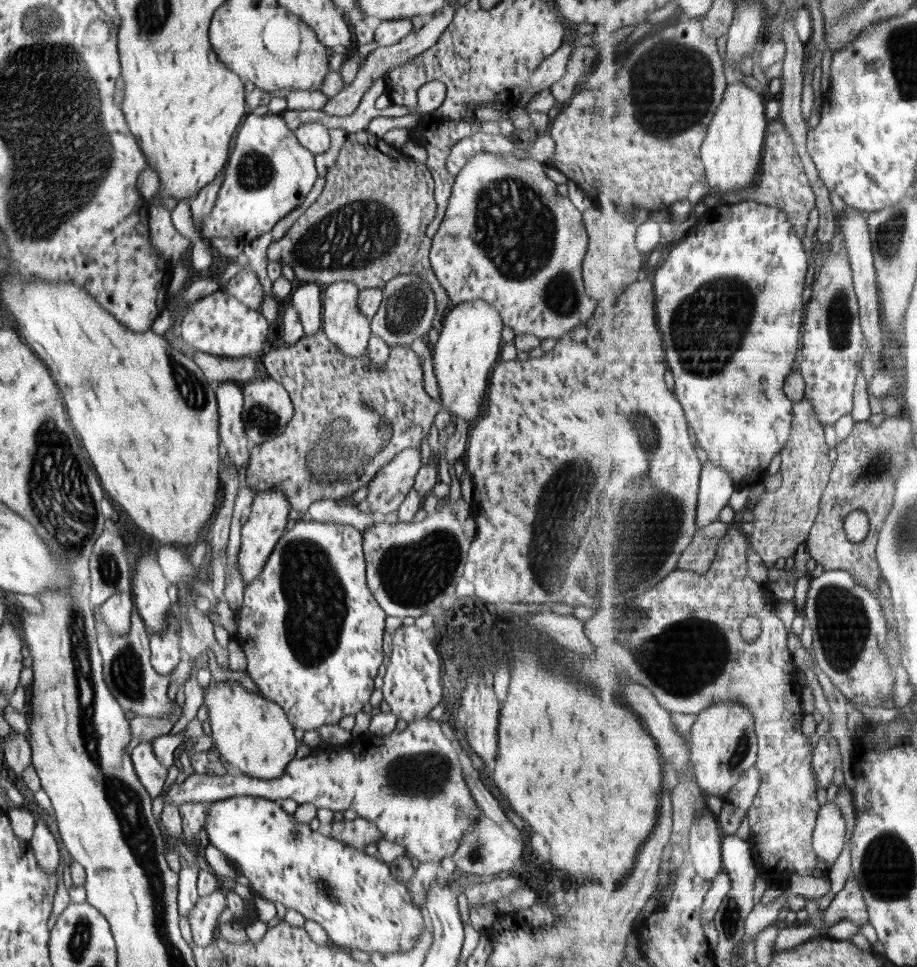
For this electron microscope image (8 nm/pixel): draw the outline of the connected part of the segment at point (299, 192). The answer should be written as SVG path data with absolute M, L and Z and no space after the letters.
M252 113L243 121L240 130L236 132L234 148L221 173L221 186L214 202L214 208L210 210L208 218L202 222L200 234L206 240L234 236L247 243L266 232L271 232L277 222L286 218L292 210L296 210L306 200L306 195L317 180L314 154L300 144L280 114L268 113L265 116L256 116Z

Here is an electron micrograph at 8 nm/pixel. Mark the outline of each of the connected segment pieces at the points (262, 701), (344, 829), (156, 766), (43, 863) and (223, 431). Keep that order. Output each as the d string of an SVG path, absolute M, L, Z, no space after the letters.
M211 680L208 688L204 688L204 704L208 708L208 718L215 748L222 758L241 770L244 775L262 780L277 779L284 774L287 764L294 759L296 748L300 743L294 736L294 726L290 724L284 709L258 692L242 688L238 682Z
M360 817L354 820L334 820L331 830L330 837L358 849L364 849L371 842L377 843L382 838L382 832L376 828L376 824Z
M142 741L132 750L131 758L140 782L152 799L156 798L164 786L168 770L156 758L152 744Z
M36 817L37 821L32 838L28 841L30 848L34 850L34 856L38 860L38 866L44 872L54 872L60 864L60 852L56 838L48 829L48 826L42 818Z
M232 381L219 383L215 392L219 412L219 438L240 475L244 477L250 460L250 442L241 419L244 406L242 390Z

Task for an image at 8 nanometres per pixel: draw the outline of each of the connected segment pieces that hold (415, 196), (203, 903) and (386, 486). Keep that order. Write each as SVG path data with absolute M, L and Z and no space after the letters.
M361 130L347 133L336 164L329 168L325 178L326 186L322 194L308 206L283 237L270 244L266 259L288 263L295 272L295 277L305 283L316 283L324 287L338 281L354 282L360 291L382 289L388 280L400 274L420 274L420 278L428 282L436 296L438 309L434 317L434 328L440 330L442 318L448 314L452 302L429 261L431 239L425 232L436 215L436 200L435 183L427 165L412 161L402 149L392 147L382 138Z
M216 889L210 895L199 897L196 905L188 911L188 922L196 945L206 947L217 940L218 918L226 906L225 894Z
M420 447L404 449L368 481L365 501L370 504L370 512L375 518L398 510L414 486L416 473L422 466L421 458Z

